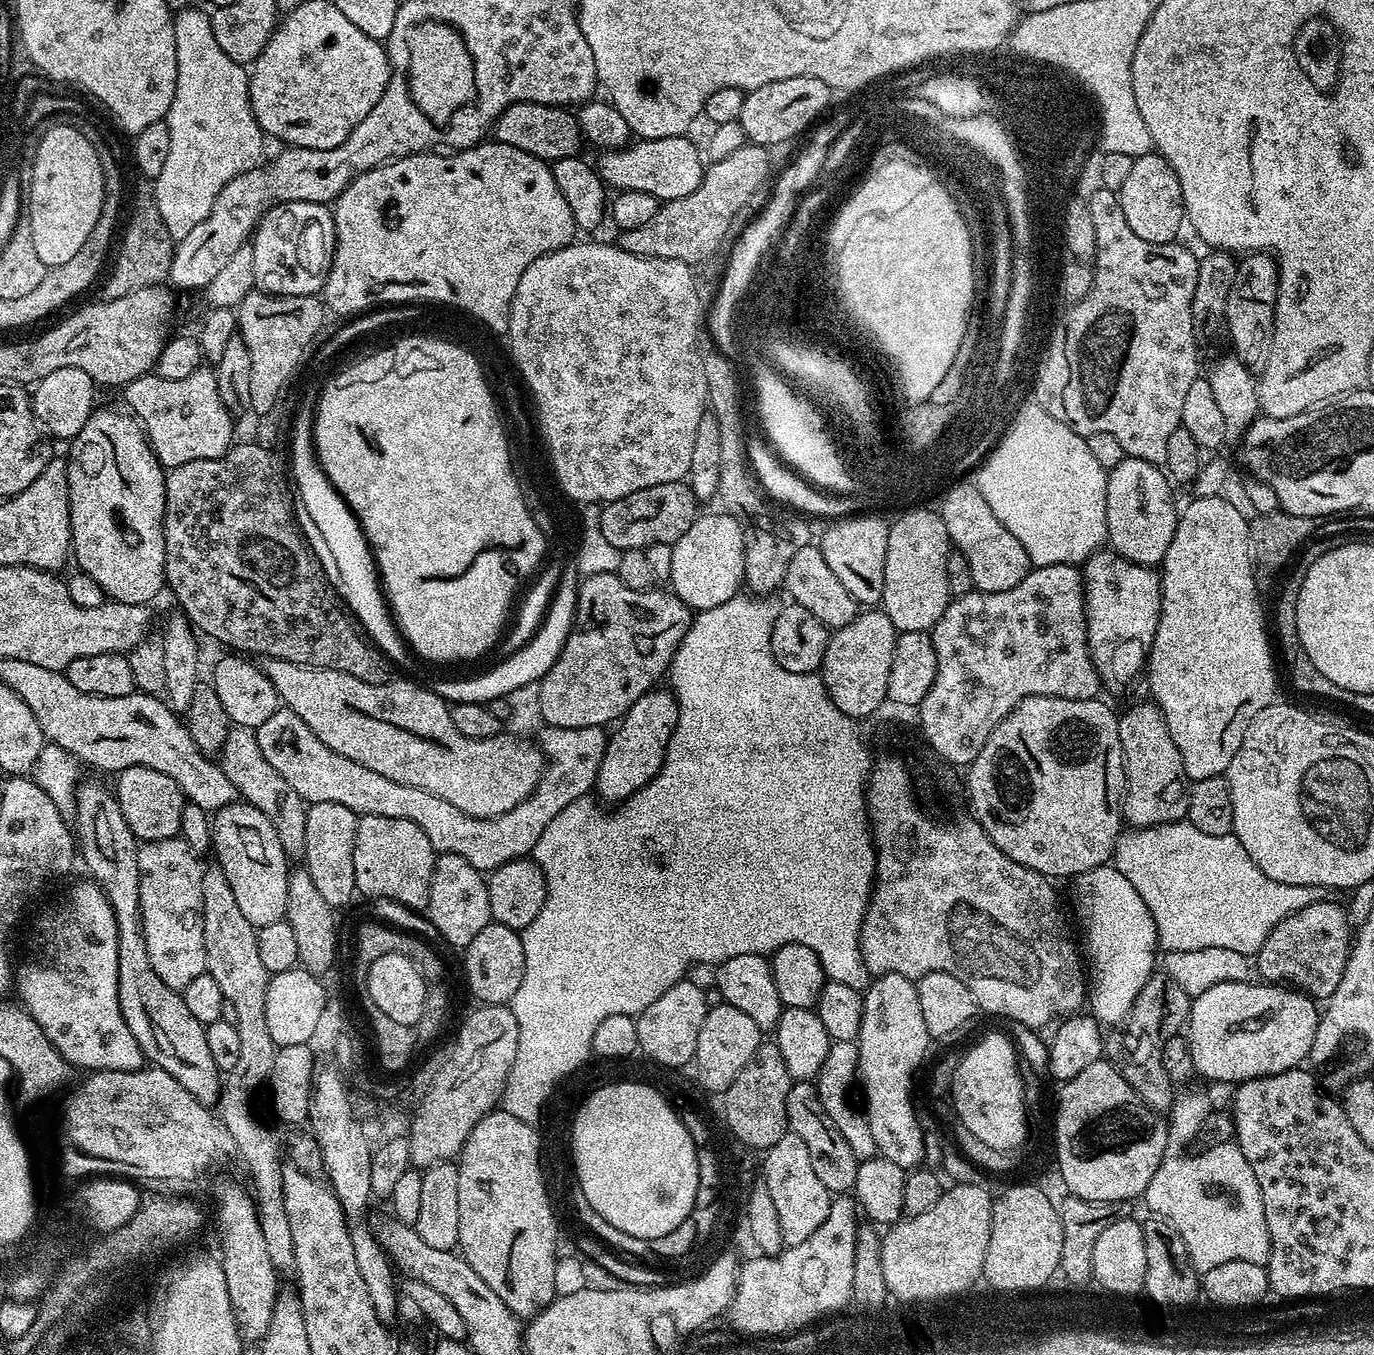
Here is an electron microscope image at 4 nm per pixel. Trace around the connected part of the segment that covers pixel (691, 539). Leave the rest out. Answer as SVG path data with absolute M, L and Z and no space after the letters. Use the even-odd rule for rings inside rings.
M715 510L697 515L682 538L672 545L671 591L693 611L714 609L736 596L744 584L744 528L732 515Z

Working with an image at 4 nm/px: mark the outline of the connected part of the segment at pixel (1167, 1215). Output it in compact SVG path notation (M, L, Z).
M1235 1143L1214 1146L1196 1155L1169 1155L1158 1166L1154 1178L1150 1178L1150 1186L1142 1200L1148 1203L1152 1211L1149 1213L1175 1226L1182 1242L1186 1242L1186 1254L1190 1254L1190 1262L1196 1267L1197 1273L1214 1270L1214 1266L1222 1266L1222 1262L1267 1265L1270 1234L1266 1226L1266 1210L1262 1206L1262 1190L1258 1186L1258 1178L1254 1178L1254 1170L1250 1170L1250 1162L1246 1162L1242 1150Z

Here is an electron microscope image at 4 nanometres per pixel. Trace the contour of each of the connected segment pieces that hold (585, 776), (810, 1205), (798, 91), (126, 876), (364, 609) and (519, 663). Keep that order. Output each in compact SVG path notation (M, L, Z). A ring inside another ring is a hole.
M281 706L277 712L270 714L270 718L266 718L266 722L262 722L262 726L255 729L255 733L258 738L258 746L262 746L262 754L266 758L266 762L270 762L270 766L274 766L274 770L278 770L278 774L282 774L282 778L286 778L286 782L290 782L290 786L294 786L294 790L298 790L298 794L308 804L338 802L342 806L350 806L350 810L354 810L360 816L406 818L417 824L426 834L426 838L430 838L437 853L458 854L462 858L466 858L466 862L470 862L470 866L477 868L481 874L487 874L511 860L525 859L534 850L538 838L542 838L542 830L546 830L546 826L550 826L550 822L554 822L554 818L558 818L558 814L562 814L562 810L566 810L566 806L570 806L570 802L585 799L596 787L596 775L600 769L602 758L606 754L609 733L604 728L554 728L548 726L543 730L545 732L538 737L538 743L540 751L544 753L546 767L538 786L521 804L514 806L514 810L489 820L462 814L462 810L458 810L458 806L450 806L450 802L446 802L426 790L390 782L390 778L382 778L382 774L374 774L374 770L366 770L366 766L362 766L350 758L342 758L342 754L330 750L330 746L323 744L314 734L314 730L310 730L310 726L306 726L306 722L302 722L302 718L298 718L298 714L294 714L289 708Z
M790 1130L785 1132L782 1138L778 1138L778 1142L774 1142L774 1146L770 1146L763 1153L762 1177L770 1190L785 1245L806 1241L825 1221L834 1199L833 1193L828 1192L826 1186L822 1186L818 1174L814 1174L806 1142L802 1142L802 1138L798 1138L798 1134Z
M782 78L782 82L770 82L766 86L751 89L744 97L738 122L745 137L753 144L784 144L799 132L807 133L829 111L827 108L832 96L833 89L818 78Z
M84 783L76 791L76 802L74 805L74 817L76 816L76 832L78 835L78 852L82 857L82 864L88 867L87 875L91 877L95 883L100 885L104 893L108 895L108 901L110 906L114 910L114 918L116 919L116 925L118 926L118 1006L122 1010L122 1018L126 1022L126 1026L130 1026L130 1034L134 1034L134 1038L138 1042L138 1046L144 1052L145 1057L155 1067L166 1070L168 1074L173 1076L190 1092L195 1098L202 1104L212 1106L219 1101L220 1090L222 1087L222 1073L220 1067L214 1062L214 1054L210 1054L210 1042L206 1042L206 1034L204 1033L205 1025L198 1022L198 1018L194 1018L194 1014L190 1014L190 1010L186 1010L186 1002L183 995L177 989L171 988L158 976L154 970L154 966L150 964L150 954L146 950L146 938L144 937L144 928L140 925L140 871L138 870L138 858L140 857L140 844L136 839L136 835L130 830L130 826L126 822L126 818L122 818L122 810L118 806L115 795L111 791L96 784Z
M310 403L304 404L296 412L296 428L291 429L290 444L292 442L292 474L290 480L296 483L300 491L298 504L308 515L310 523L316 527L320 540L326 551L332 555L331 567L334 569L338 587L348 603L348 609L355 614L358 622L370 634L370 638L384 651L389 661L397 662L406 653L406 641L390 611L382 581L378 575L376 559L372 557L372 547L360 529L356 515L350 506L338 494L338 490L330 482L330 478L320 466L314 443L314 408ZM336 567L336 572L335 568ZM340 579L340 580L339 580Z
M574 562L565 563L563 574L557 586L548 613L527 645L520 650L507 655L502 662L494 668L476 676L468 678L448 678L433 683L432 689L448 703L478 702L479 704L489 703L498 697L513 695L512 692L520 690L530 684L539 683L540 679L549 672L550 667L557 661L566 638L572 633L573 622L576 618L577 594L579 583L582 579Z

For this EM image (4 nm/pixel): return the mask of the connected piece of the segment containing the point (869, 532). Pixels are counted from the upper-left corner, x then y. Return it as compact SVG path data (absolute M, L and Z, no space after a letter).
M855 514L829 523L824 537L819 537L818 547L830 565L830 570L846 590L855 598L857 605L876 606L882 601L882 590L886 578L886 546L888 545L889 521L876 516Z

